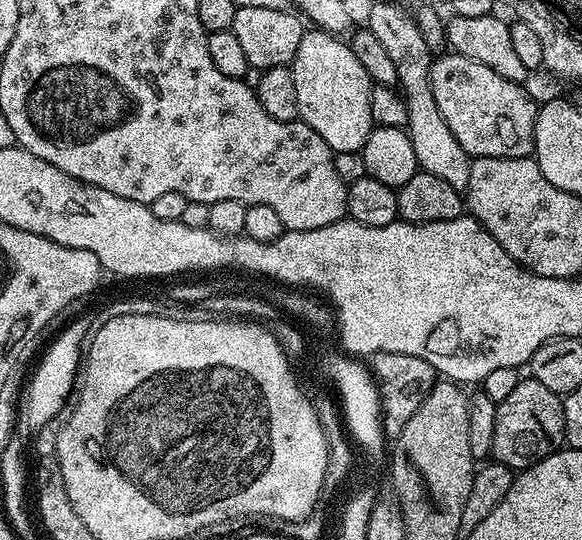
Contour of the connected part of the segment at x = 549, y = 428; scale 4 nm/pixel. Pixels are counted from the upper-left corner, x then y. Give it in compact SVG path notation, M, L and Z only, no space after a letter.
M519 379L516 390L495 407L490 456L499 464L521 470L559 451L566 444L563 403L563 397L548 390L548 386L538 380Z

